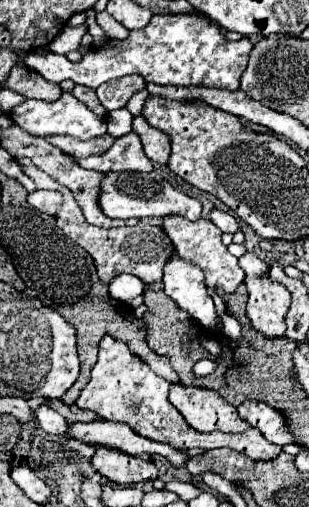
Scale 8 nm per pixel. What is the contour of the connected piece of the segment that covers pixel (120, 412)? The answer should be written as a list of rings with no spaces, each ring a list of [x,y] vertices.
[[[104,336],[100,340],[100,356],[96,366],[92,368],[92,378],[80,392],[76,406],[94,410],[102,420],[116,420],[128,424],[136,434],[150,438],[154,442],[170,444],[176,450],[188,450],[188,448],[232,448],[236,452],[246,454],[248,458],[256,460],[270,460],[274,458],[282,446],[268,442],[258,430],[250,428],[242,434],[222,434],[222,432],[210,432],[202,434],[196,432],[186,424],[182,414],[170,404],[168,400],[170,384],[154,374],[146,362],[142,362],[138,356],[134,356],[128,346],[120,340],[114,340],[112,336]]]

